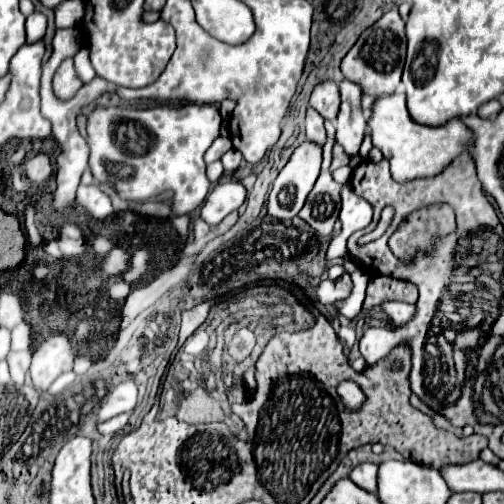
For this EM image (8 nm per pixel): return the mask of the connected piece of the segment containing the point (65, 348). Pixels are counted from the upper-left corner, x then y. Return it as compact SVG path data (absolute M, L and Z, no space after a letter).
M56 334L42 342L42 346L32 354L30 378L36 390L48 390L50 384L64 372L72 370L74 348L64 334Z

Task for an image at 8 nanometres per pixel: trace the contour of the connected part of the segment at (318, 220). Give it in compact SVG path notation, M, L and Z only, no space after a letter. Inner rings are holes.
M324 170L308 194L306 204L298 212L298 216L306 220L320 236L328 236L334 228L334 222L338 220L340 188L342 186L334 182L332 172Z

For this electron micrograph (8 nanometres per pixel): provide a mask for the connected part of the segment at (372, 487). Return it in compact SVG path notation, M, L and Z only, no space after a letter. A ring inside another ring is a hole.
M370 462L360 464L358 468L350 472L350 478L366 492L378 492L378 466L376 464L370 464Z

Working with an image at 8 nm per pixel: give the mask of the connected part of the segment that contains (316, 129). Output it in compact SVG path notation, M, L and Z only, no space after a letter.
M312 106L306 110L306 136L318 144L324 144L326 132L324 132L324 118L312 110Z

